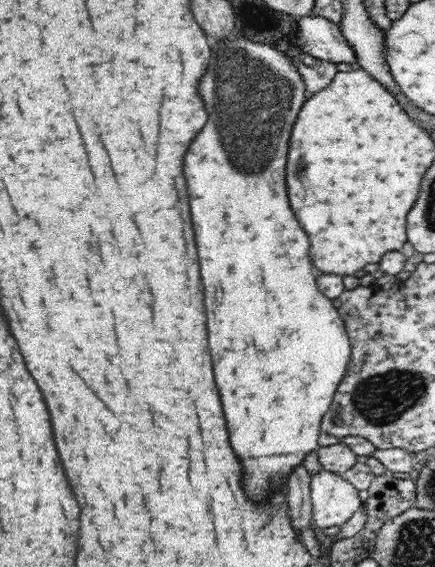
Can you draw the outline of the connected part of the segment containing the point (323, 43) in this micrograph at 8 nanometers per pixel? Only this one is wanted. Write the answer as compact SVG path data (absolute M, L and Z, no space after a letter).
M321 16L299 17L295 44L313 56L318 63L350 63L356 66L356 55L342 37L339 25Z

